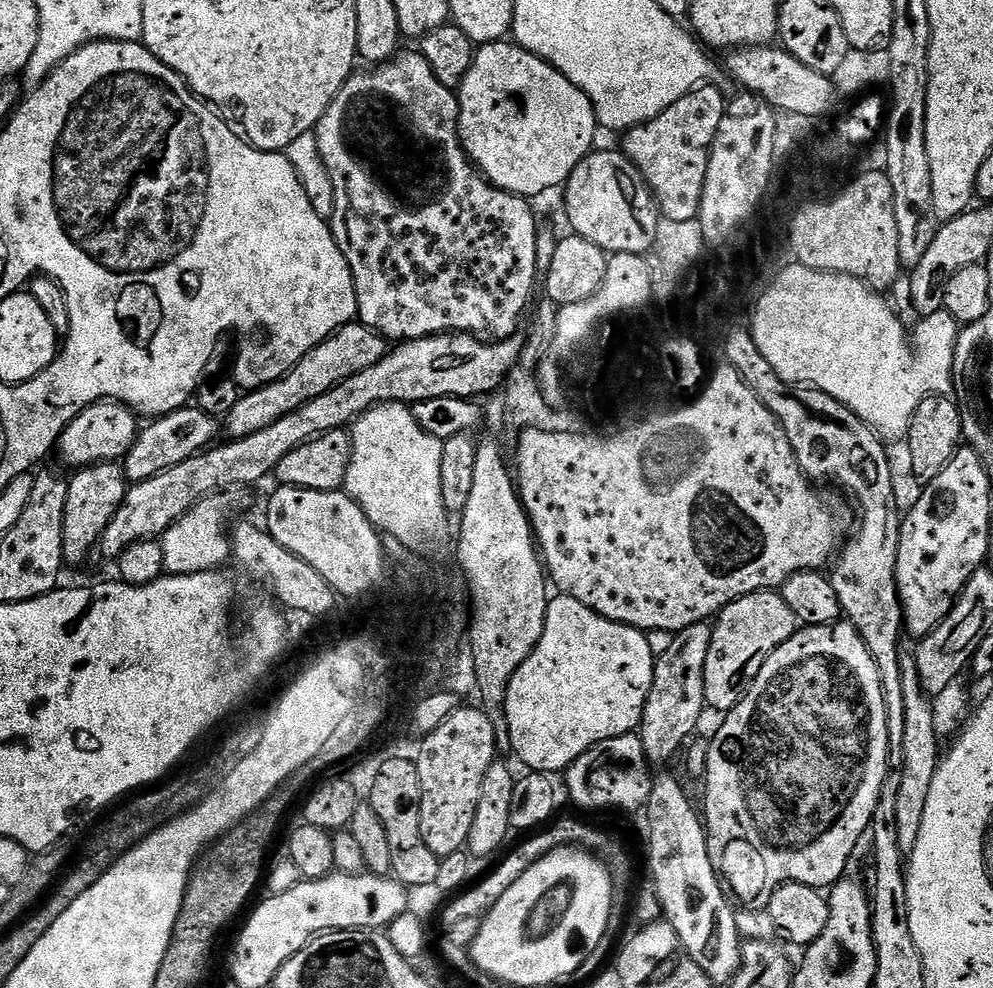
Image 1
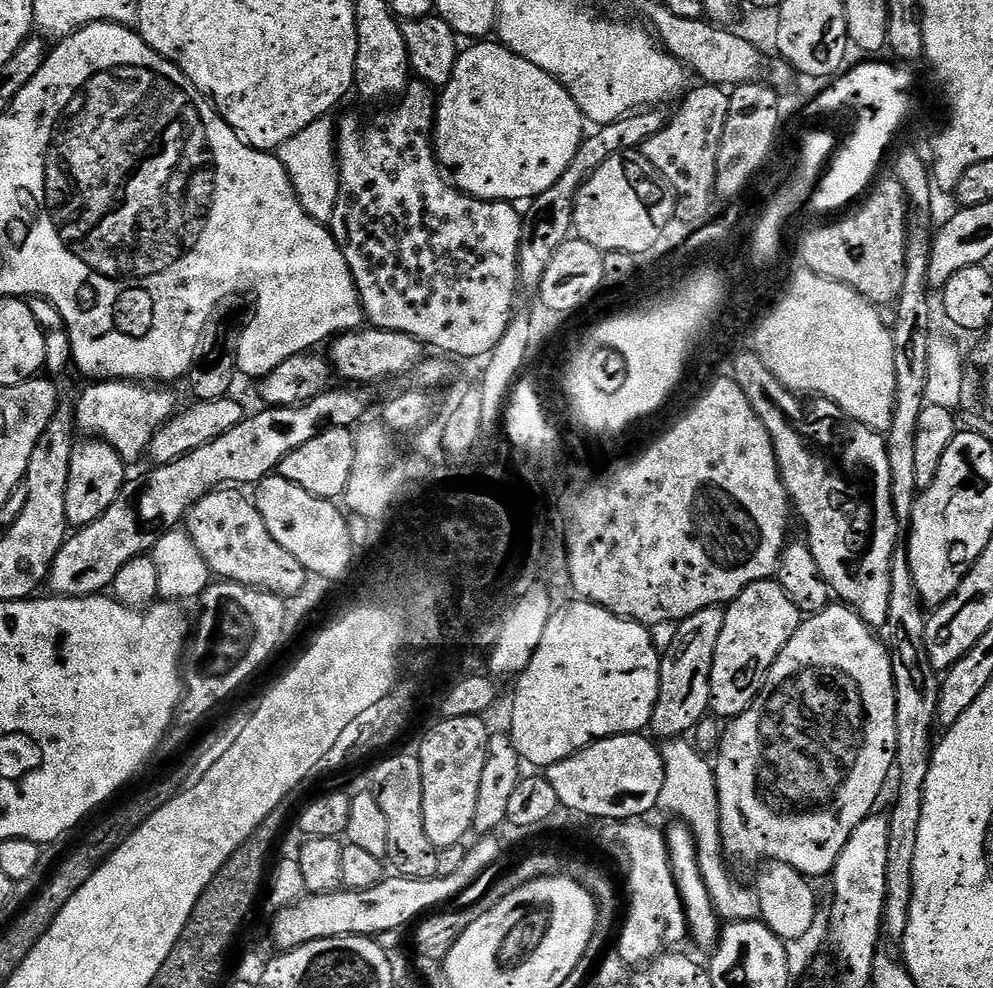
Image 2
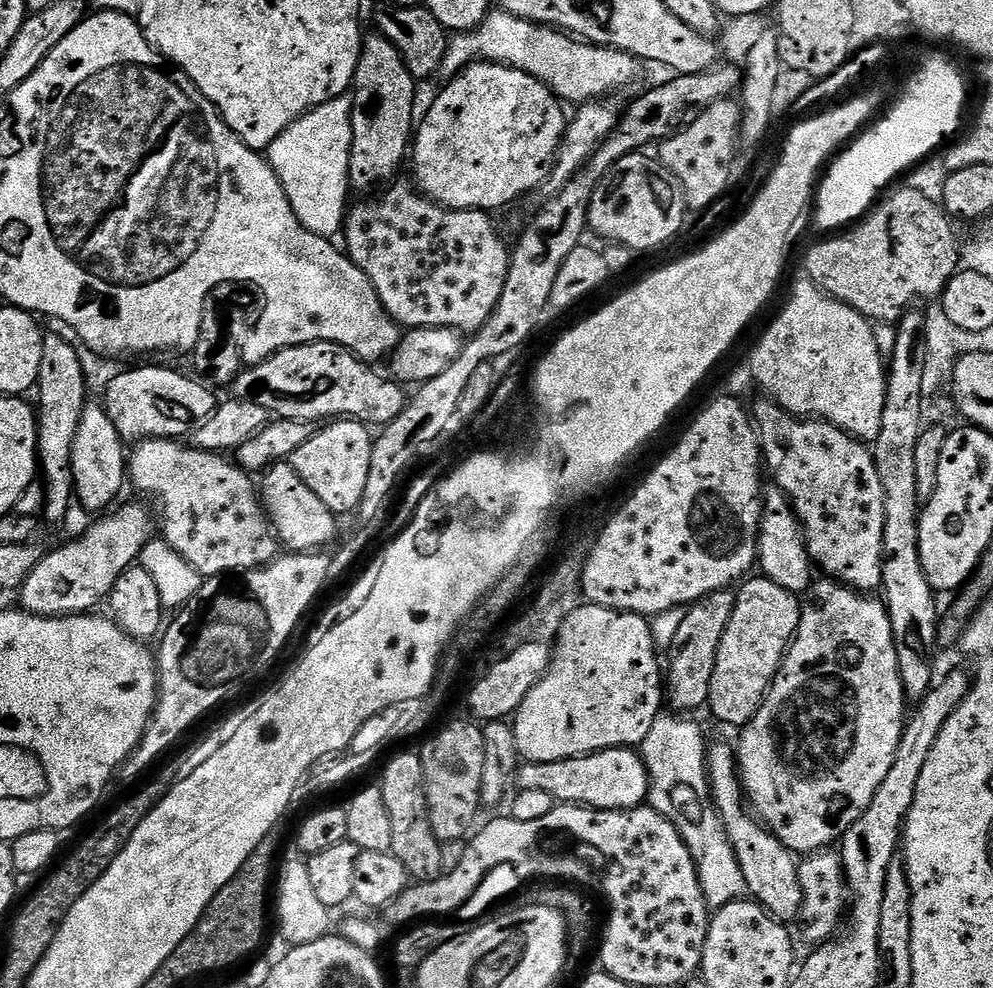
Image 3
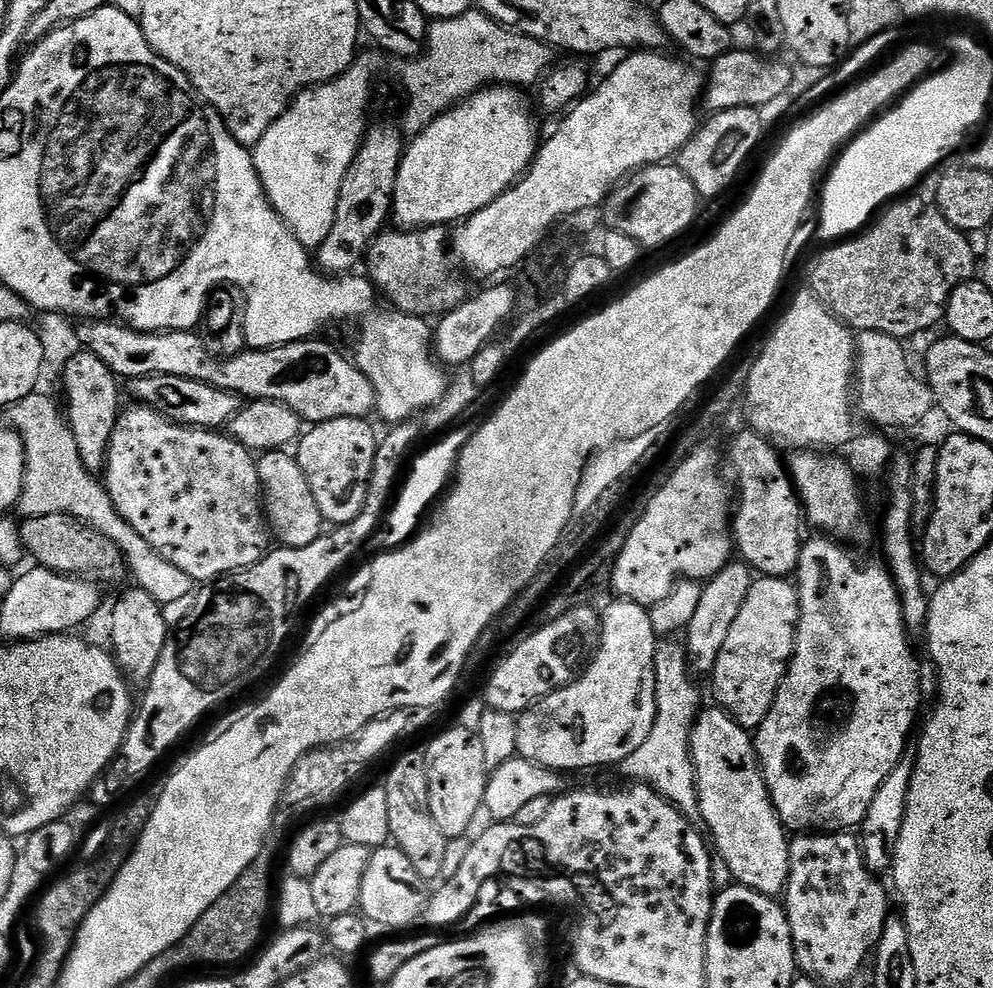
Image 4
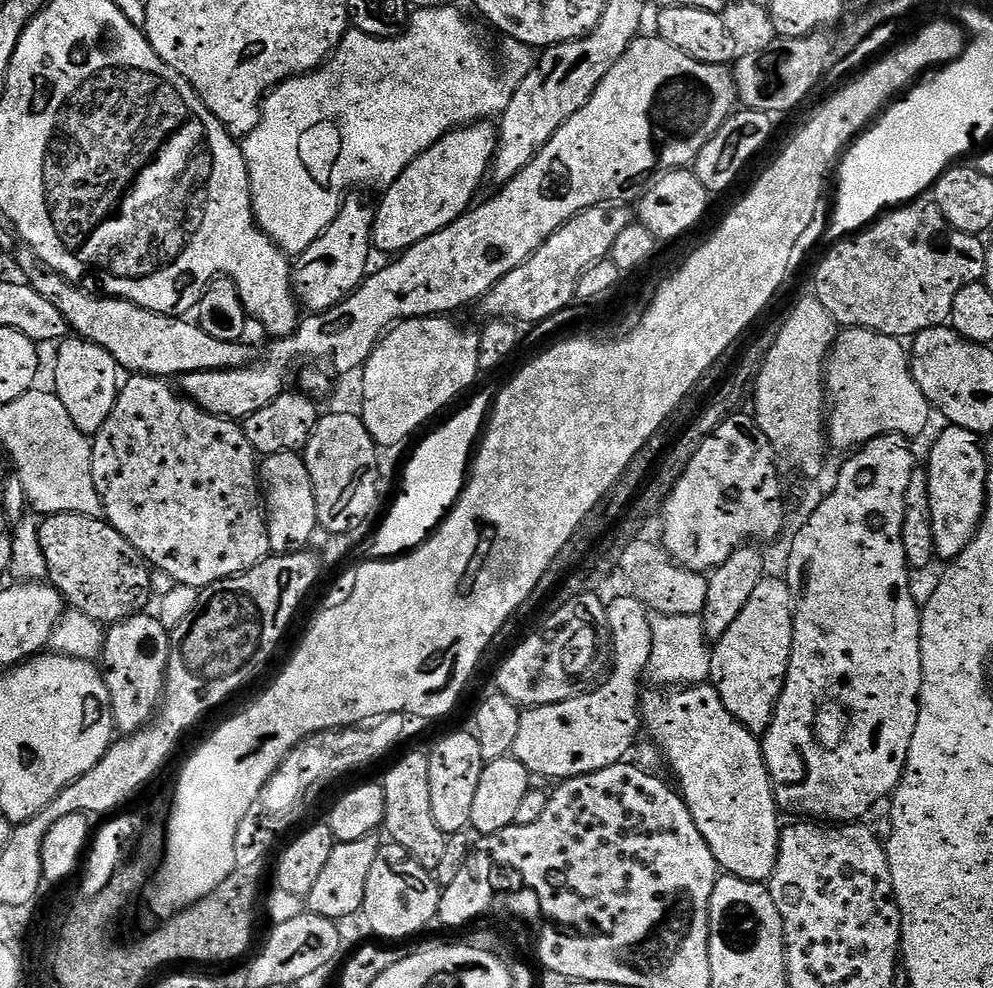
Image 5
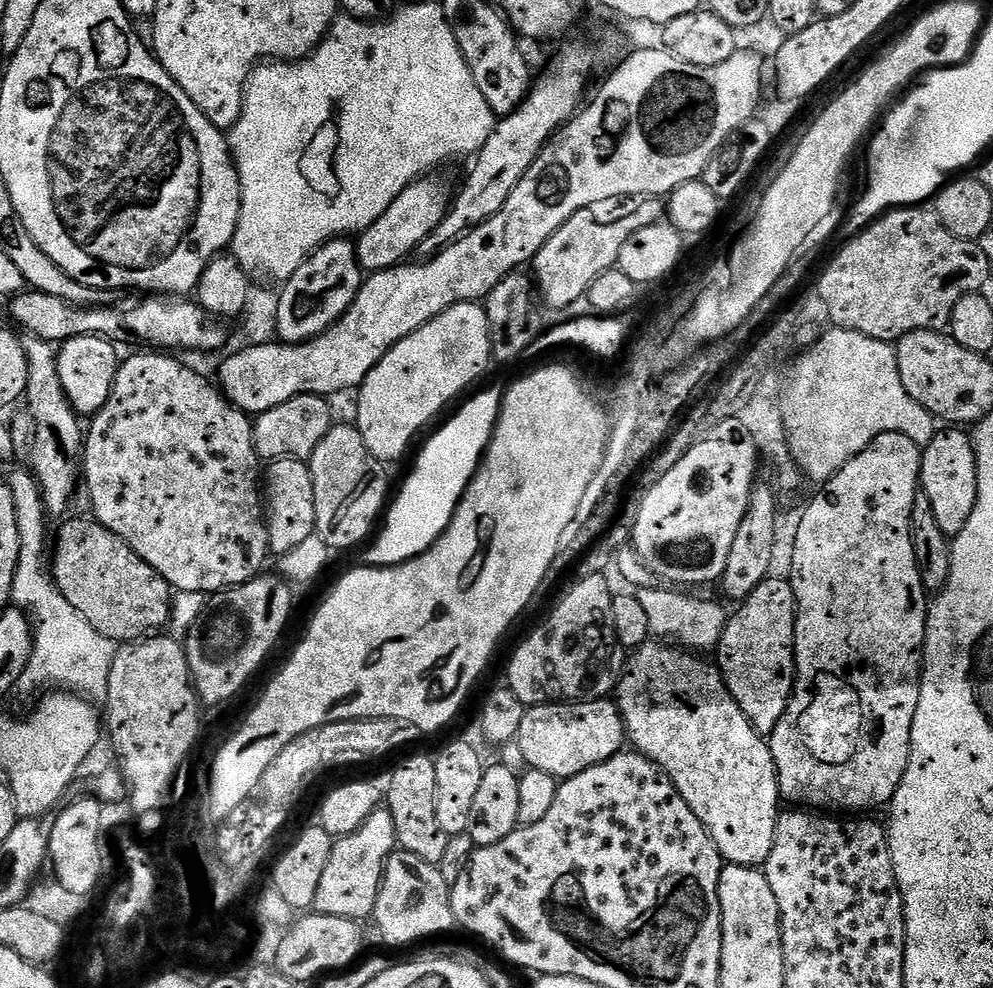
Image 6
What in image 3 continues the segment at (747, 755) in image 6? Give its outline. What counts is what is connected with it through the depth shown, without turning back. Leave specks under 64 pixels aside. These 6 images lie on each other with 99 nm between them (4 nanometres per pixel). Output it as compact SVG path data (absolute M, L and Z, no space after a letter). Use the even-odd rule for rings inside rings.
M730 743L716 744L707 749L708 780L712 784L712 801L728 831L730 842L736 851L738 866L746 878L748 896L766 909L771 916L781 922L795 921L802 906L802 886L798 882L798 860L790 849L772 835L755 815L746 811L746 798L740 785L740 775L736 763L736 750Z

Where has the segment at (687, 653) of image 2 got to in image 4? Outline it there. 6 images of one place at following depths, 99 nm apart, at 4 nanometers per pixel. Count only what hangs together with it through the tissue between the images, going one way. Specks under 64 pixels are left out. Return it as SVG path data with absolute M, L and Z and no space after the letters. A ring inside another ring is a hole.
M730 562L717 576L703 585L698 610L694 613L694 618L690 618L690 626L682 636L682 643L688 653L688 667L693 673L711 674L714 670L718 654L730 634L730 626L734 626L734 618L738 618L738 610L742 610L742 602L746 602L746 594L750 594L753 579L753 569L747 564Z

